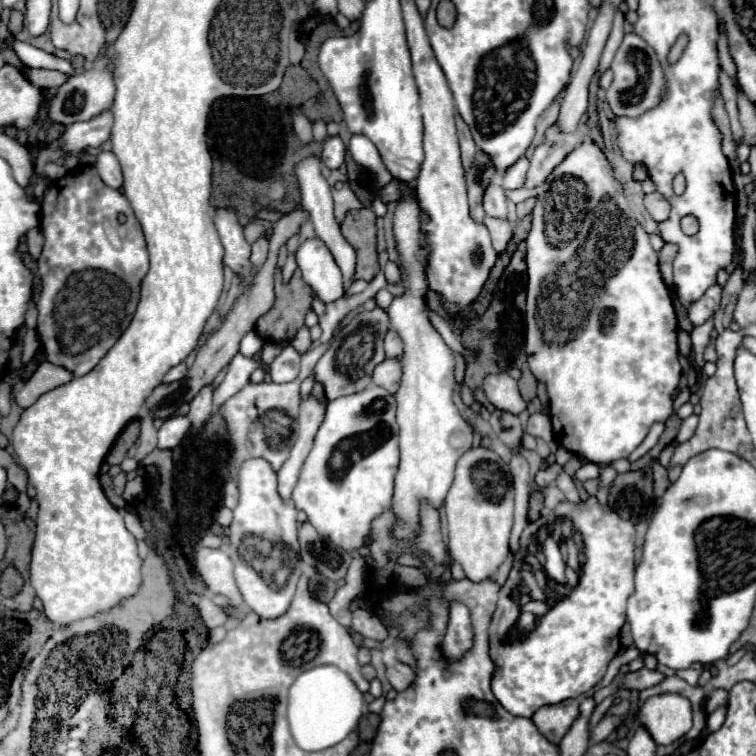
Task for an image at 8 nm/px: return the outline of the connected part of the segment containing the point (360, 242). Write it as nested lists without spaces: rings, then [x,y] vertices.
[[[368,208],[352,210],[342,222],[342,236],[356,250],[356,276],[354,280],[370,282],[378,272],[378,254],[376,254],[376,214]]]

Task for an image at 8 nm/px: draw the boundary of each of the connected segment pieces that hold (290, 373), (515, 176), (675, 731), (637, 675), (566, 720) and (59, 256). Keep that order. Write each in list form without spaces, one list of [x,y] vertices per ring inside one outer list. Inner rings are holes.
[[[290,344],[274,358],[268,374],[272,382],[292,382],[298,376],[298,370],[300,370],[300,354]]]
[[[520,158],[516,164],[512,164],[512,168],[508,168],[508,172],[504,172],[504,176],[500,178],[500,186],[504,190],[520,188],[524,184],[526,170],[528,170],[528,158]]]
[[[660,694],[642,704],[636,720],[648,728],[656,744],[672,744],[692,728],[692,708],[684,696]]]
[[[640,668],[638,672],[628,672],[620,684],[620,688],[626,688],[626,690],[644,690],[644,688],[650,688],[658,682],[664,680],[664,674],[658,672],[658,670],[648,670],[648,668]]]
[[[564,700],[554,706],[542,706],[534,712],[532,722],[538,732],[552,744],[560,744],[562,736],[570,730],[574,720],[580,716],[580,700]]]
[[[94,166],[70,170],[64,178],[50,184],[42,202],[40,226],[46,242],[38,258],[38,274],[42,280],[42,290],[36,302],[38,336],[46,350],[46,358],[52,364],[72,370],[74,376],[84,376],[116,344],[134,316],[140,300],[140,282],[148,272],[144,234],[124,194],[108,188]]]

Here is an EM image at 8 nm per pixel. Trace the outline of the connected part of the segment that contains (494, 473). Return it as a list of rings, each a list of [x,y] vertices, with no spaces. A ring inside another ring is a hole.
[[[470,448],[456,462],[456,478],[444,502],[448,526],[448,554],[458,562],[464,574],[480,582],[494,578],[498,566],[508,554],[508,540],[512,530],[514,490],[508,464],[490,448]]]

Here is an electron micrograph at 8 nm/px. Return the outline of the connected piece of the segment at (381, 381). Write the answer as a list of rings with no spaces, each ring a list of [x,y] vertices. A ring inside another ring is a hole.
[[[384,360],[382,364],[378,364],[372,372],[372,382],[376,386],[382,386],[388,392],[396,392],[400,386],[400,376],[402,376],[402,368],[398,360]]]

